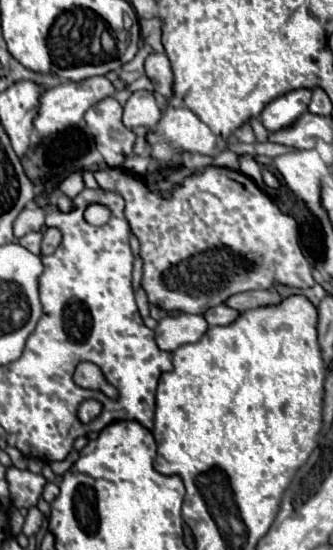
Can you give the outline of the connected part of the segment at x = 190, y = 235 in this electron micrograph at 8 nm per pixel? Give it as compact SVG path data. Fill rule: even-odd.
M107 168L107 170L99 170L95 172L95 178L99 182L99 186L103 190L115 190L119 192L123 198L125 198L125 216L135 232L135 236L139 238L141 242L141 258L143 258L143 288L149 296L149 302L167 310L167 312L189 312L189 314L205 314L209 308L213 306L219 306L219 304L225 304L227 298L231 298L233 294L241 294L241 292L247 292L247 290L269 290L273 288L275 284L281 284L281 286L289 286L289 288L299 288L299 290L305 290L309 286L315 284L311 272L313 272L313 266L305 260L303 252L301 252L301 246L299 246L299 240L297 240L297 220L293 218L293 214L285 214L281 212L281 208L251 180L247 178L245 174L237 172L237 170L229 170L229 168L207 168L201 176L191 176L187 180L183 180L181 186L175 186L175 198L161 198L159 194L153 194L149 192L149 188L133 174L127 174L125 170L119 170L119 168Z

